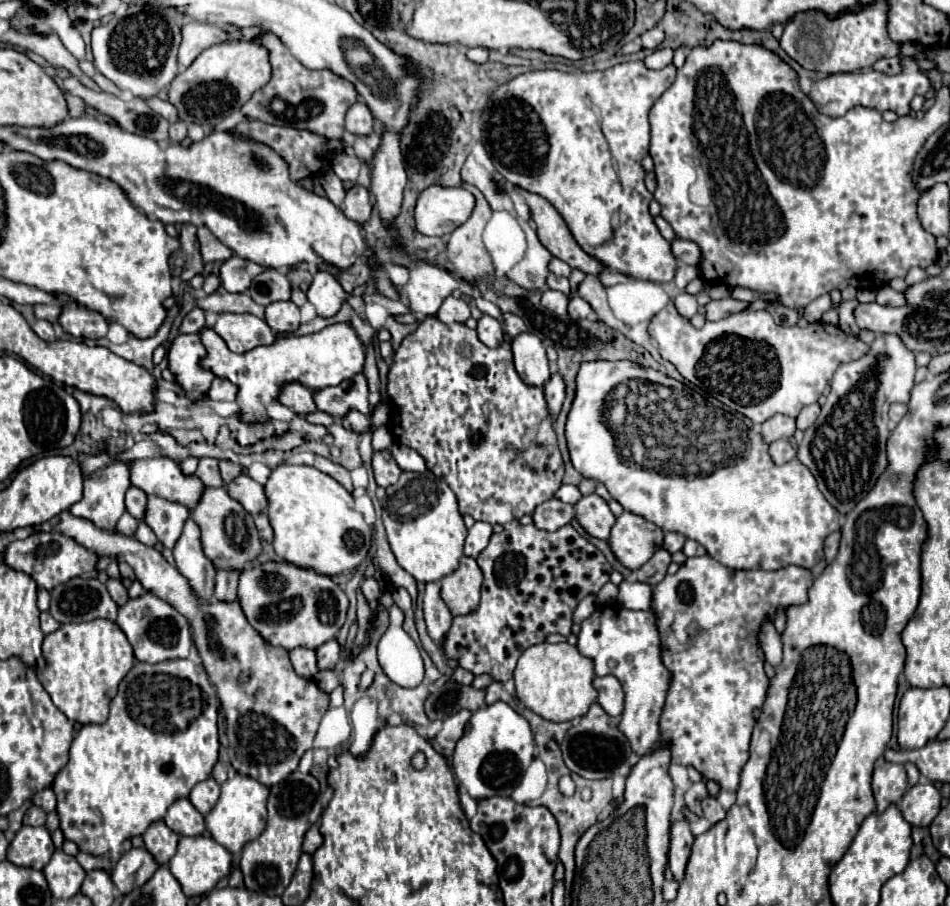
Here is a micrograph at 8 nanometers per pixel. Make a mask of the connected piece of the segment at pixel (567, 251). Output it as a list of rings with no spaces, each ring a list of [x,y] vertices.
[[[515,188],[527,202],[529,210],[531,210],[531,218],[537,224],[537,234],[539,234],[539,242],[555,256],[561,258],[563,262],[567,262],[571,268],[577,268],[585,274],[593,274],[597,276],[603,266],[601,262],[597,262],[595,258],[587,256],[587,252],[575,242],[575,238],[571,236],[565,220],[561,218],[561,214],[551,206],[549,200],[545,200],[543,196],[531,194],[527,190],[519,190]]]

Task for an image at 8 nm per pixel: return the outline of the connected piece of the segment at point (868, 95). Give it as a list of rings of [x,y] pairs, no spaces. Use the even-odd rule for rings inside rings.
[[[913,60],[903,62],[903,72],[899,76],[883,76],[881,72],[867,70],[867,72],[853,72],[853,74],[833,74],[817,80],[811,90],[811,100],[815,106],[827,114],[827,116],[843,116],[853,106],[865,106],[873,108],[877,112],[893,110],[899,116],[909,116],[909,102],[913,96],[925,96],[925,92],[931,88],[929,78],[919,70],[919,66]]]

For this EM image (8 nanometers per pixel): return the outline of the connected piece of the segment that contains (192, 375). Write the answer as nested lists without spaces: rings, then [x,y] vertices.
[[[181,334],[177,336],[169,346],[169,370],[175,374],[177,382],[183,386],[183,390],[195,396],[201,396],[207,392],[211,380],[211,372],[205,372],[199,366],[199,344],[201,336],[195,334]]]

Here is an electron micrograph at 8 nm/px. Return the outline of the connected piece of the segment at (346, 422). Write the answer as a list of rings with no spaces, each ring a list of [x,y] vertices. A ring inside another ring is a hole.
[[[351,408],[347,414],[345,414],[345,418],[341,420],[341,424],[345,426],[345,428],[351,428],[353,432],[367,432],[369,428],[371,428],[371,420],[369,420],[369,416],[365,416],[365,414],[361,414],[359,410],[355,410],[355,408]]]

